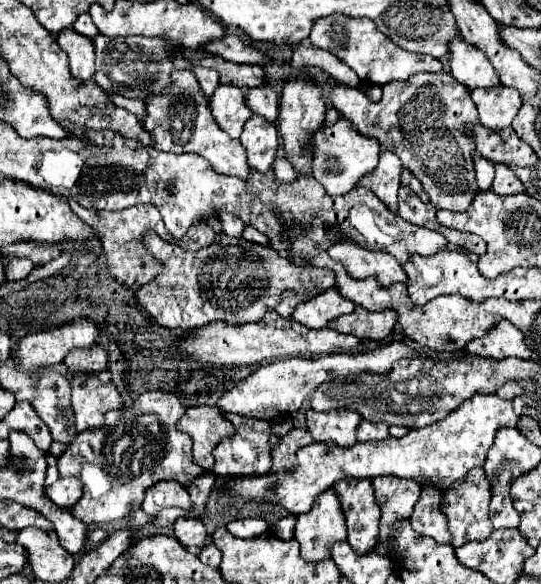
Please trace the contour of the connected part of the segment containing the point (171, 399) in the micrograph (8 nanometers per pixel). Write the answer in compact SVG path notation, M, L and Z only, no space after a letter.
M144 392L140 394L132 406L128 408L120 408L120 410L110 410L106 412L106 430L102 428L94 428L92 432L86 430L82 434L78 434L66 448L66 452L58 458L58 470L60 476L76 476L80 478L86 462L92 462L94 466L106 466L106 494L100 496L92 496L92 494L82 494L82 498L70 508L72 516L82 520L86 526L90 524L110 524L114 520L120 520L128 514L130 506L134 502L142 502L144 492L160 480L176 480L182 486L186 486L188 482L192 482L196 476L204 474L204 470L200 466L194 466L192 460L192 442L188 434L182 434L176 428L178 418L184 414L184 404L180 402L180 398L176 394L170 392Z

